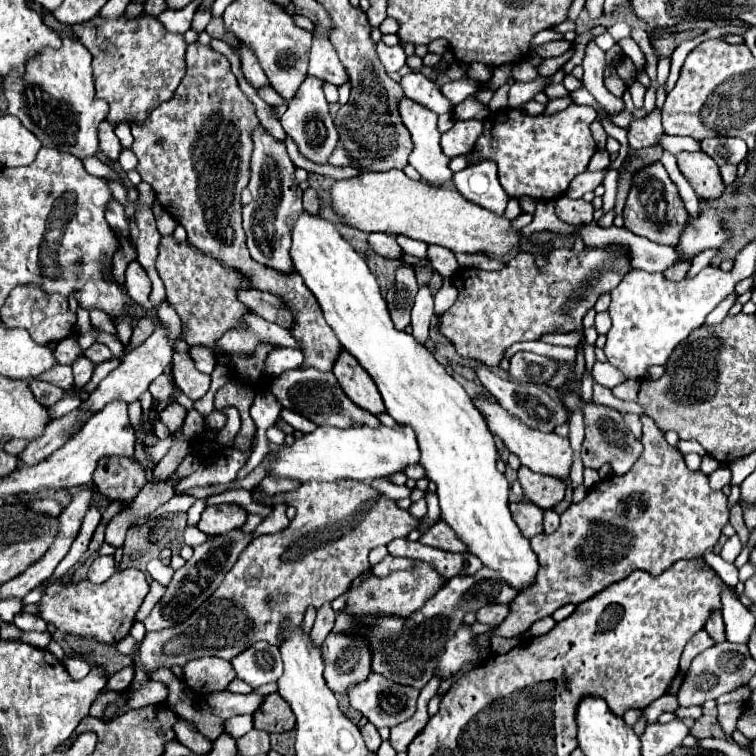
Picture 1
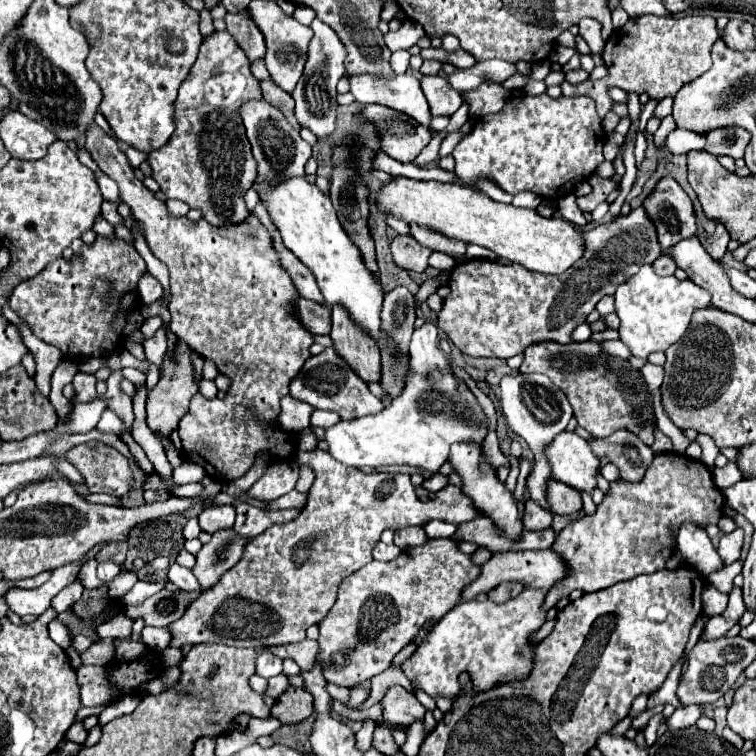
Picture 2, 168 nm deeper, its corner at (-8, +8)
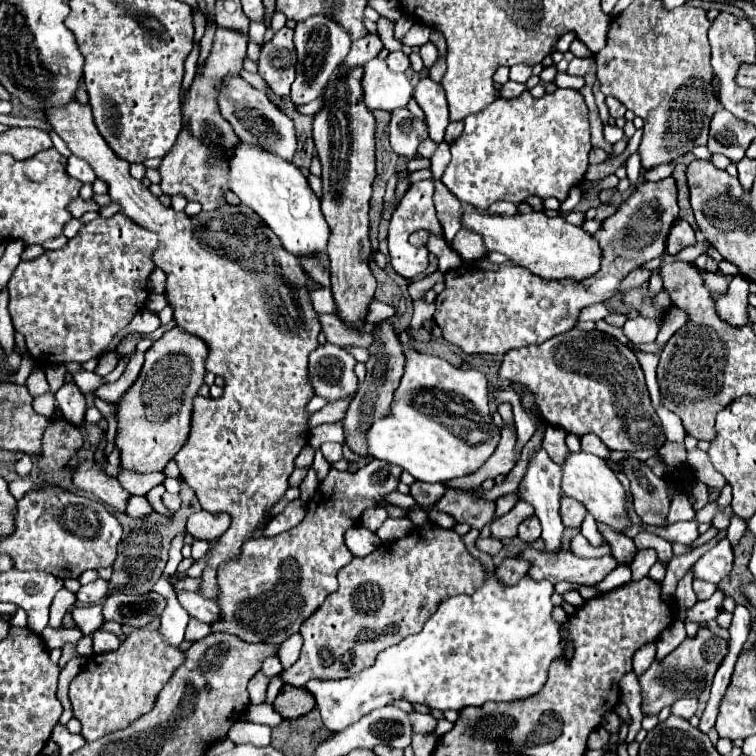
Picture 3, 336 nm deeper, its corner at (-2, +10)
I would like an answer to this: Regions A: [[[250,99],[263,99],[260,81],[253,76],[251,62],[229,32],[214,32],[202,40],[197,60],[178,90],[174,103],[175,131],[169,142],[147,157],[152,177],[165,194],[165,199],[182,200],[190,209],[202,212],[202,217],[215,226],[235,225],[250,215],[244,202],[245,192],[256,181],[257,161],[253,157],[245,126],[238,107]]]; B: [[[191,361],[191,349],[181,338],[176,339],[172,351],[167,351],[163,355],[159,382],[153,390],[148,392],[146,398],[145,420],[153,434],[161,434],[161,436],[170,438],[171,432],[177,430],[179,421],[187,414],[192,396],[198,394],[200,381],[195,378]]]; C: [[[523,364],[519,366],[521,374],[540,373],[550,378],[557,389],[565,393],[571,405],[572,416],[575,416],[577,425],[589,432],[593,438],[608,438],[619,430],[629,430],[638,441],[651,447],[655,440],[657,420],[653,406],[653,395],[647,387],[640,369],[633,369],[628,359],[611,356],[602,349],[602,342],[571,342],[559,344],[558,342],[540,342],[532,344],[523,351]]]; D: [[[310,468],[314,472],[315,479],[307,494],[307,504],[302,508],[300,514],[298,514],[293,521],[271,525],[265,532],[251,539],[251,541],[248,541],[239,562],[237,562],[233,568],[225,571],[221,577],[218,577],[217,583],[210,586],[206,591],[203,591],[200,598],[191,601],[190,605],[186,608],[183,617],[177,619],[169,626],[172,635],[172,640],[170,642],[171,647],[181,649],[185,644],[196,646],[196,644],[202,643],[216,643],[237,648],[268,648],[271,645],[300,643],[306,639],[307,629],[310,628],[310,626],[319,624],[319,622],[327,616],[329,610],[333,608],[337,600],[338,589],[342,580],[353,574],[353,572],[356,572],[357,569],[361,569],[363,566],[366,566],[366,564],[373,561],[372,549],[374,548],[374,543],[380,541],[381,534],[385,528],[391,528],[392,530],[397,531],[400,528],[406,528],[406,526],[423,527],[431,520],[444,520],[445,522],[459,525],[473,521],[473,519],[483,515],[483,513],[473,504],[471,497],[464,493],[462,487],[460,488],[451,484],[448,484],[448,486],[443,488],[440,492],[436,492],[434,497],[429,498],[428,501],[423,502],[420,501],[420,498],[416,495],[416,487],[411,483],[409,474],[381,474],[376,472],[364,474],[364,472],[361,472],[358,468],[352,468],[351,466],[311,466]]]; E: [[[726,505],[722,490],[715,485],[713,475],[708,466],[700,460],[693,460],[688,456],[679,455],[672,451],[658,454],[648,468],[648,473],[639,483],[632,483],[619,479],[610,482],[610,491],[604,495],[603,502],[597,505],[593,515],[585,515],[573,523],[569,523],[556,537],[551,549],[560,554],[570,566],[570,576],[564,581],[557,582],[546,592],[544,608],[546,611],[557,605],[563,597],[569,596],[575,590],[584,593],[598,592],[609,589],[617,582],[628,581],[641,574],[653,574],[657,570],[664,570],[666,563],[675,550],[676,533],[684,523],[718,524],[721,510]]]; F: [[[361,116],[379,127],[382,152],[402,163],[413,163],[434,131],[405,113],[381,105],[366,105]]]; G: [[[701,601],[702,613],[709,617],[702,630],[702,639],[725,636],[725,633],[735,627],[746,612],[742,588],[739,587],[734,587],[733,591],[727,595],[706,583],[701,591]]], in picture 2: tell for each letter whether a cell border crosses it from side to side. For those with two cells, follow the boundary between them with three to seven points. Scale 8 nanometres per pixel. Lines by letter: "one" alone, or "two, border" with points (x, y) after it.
A: one
B: one
C: one
D: one
E: one
F: one
G: two, border (728, 595), (723, 611), (709, 617)

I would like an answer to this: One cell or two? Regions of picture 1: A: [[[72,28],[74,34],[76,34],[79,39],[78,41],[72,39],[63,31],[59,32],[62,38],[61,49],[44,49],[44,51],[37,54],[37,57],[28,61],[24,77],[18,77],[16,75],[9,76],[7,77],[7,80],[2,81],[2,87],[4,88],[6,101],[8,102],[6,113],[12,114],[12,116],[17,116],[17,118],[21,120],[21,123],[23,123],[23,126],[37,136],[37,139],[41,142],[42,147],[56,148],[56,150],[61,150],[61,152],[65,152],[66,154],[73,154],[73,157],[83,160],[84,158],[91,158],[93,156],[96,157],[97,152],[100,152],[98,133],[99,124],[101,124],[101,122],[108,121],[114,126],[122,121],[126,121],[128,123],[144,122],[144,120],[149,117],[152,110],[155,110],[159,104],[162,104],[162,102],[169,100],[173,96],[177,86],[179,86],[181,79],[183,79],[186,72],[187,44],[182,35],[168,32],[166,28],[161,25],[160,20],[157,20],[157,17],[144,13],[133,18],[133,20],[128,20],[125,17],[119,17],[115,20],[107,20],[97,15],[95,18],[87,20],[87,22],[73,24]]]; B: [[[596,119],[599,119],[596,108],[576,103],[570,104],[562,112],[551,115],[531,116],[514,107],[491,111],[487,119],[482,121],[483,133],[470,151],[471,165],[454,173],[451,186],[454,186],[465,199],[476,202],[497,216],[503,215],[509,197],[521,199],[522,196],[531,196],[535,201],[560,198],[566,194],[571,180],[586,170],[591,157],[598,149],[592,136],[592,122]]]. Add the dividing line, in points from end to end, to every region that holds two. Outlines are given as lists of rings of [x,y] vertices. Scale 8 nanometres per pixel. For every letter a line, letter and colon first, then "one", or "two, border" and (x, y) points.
A: two, border (78, 41), (90, 53), (95, 95), (108, 103), (107, 120)
B: two, border (471, 164), (474, 161), (485, 158), (491, 159), (496, 164), (500, 186), (510, 196)

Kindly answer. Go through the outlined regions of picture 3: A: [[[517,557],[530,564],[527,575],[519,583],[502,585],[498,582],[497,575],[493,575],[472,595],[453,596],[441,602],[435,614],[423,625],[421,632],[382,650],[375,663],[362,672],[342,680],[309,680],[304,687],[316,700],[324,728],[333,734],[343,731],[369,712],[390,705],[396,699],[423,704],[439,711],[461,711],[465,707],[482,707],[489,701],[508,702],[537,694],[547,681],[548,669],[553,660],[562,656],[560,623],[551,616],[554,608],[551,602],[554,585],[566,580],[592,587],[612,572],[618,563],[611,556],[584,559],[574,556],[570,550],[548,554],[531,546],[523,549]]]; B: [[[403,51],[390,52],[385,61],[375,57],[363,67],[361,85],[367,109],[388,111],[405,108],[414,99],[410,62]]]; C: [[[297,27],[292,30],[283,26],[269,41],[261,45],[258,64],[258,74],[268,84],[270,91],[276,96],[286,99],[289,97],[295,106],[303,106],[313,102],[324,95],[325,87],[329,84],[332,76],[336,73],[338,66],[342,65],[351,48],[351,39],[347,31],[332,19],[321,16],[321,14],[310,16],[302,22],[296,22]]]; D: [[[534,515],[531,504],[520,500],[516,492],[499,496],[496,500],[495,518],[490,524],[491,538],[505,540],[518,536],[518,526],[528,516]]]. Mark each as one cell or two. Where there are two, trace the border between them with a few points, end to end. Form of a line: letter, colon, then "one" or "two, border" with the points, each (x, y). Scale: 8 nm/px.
A: two, border (527, 575), (535, 580), (548, 579), (554, 584)
B: two, border (385, 61), (392, 71), (408, 74)
C: two, border (294, 30), (293, 43), (296, 51), (296, 62), (295, 74), (289, 88), (289, 96)
D: two, border (519, 498), (509, 510), (495, 518)

